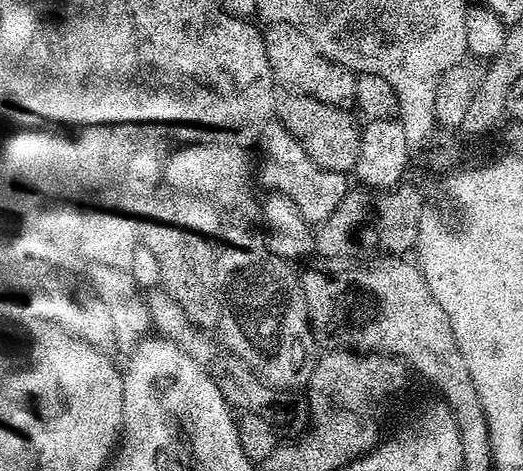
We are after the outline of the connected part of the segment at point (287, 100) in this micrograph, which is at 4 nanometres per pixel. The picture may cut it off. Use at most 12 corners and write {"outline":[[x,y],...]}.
{"outline":[[280,91],[277,112],[333,172],[363,161],[353,106]]}

